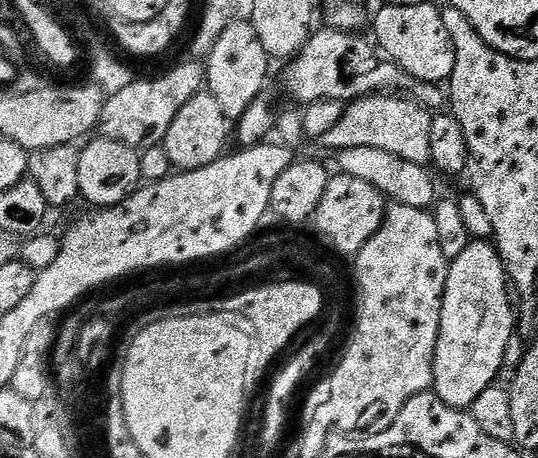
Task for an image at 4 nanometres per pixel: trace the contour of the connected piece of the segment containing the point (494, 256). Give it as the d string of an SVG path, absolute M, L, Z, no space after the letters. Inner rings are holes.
M485 239L469 241L466 250L449 265L439 340L435 348L432 386L439 398L450 407L463 410L471 407L474 400L497 381L496 376L504 364L514 332L514 314L507 289L509 290L508 281L500 254L495 245Z

